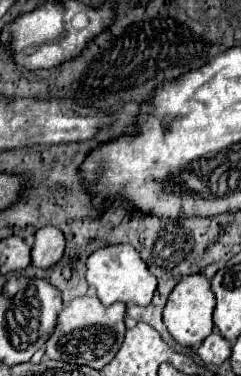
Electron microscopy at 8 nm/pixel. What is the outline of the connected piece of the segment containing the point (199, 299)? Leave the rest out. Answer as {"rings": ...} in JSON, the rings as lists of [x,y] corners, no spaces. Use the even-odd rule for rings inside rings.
{"rings":[[[190,275],[184,277],[168,297],[168,303],[164,307],[164,323],[172,335],[172,339],[182,347],[196,347],[200,345],[210,333],[212,333],[212,309],[214,309],[214,295],[210,291],[210,281],[202,275]]]}

